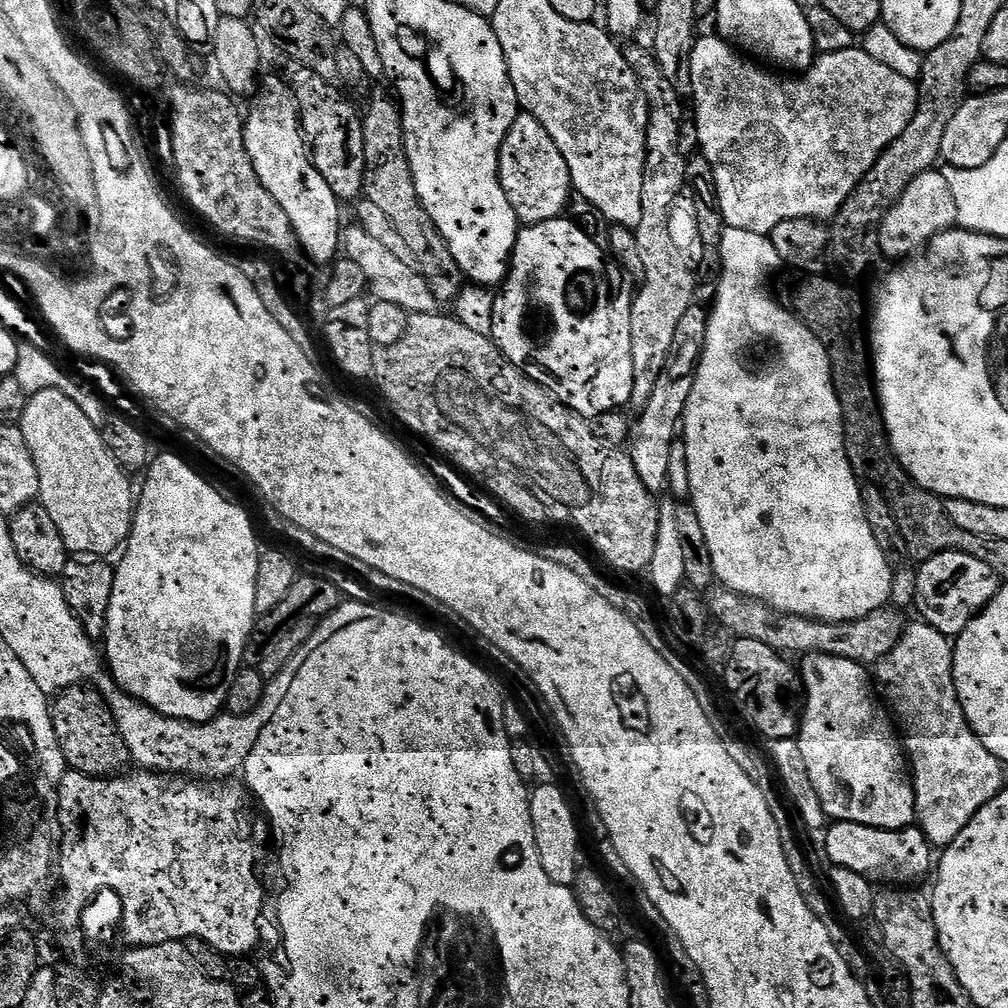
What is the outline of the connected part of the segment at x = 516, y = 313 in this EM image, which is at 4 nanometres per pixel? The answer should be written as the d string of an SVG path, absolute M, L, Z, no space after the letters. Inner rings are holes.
M568 218L547 220L541 224L529 224L521 227L516 234L516 245L512 251L512 263L493 306L493 330L490 338L500 347L500 353L514 366L521 368L531 380L538 382L545 390L558 397L566 407L585 418L595 418L607 412L623 409L625 407L623 404L631 396L634 396L636 387L634 362L632 361L632 339L630 338L630 318L632 314L626 307L625 301L623 304L616 297L615 290L612 289L612 276L608 273L608 264L604 261L604 254L606 256L605 249L600 249L578 225L571 224Z

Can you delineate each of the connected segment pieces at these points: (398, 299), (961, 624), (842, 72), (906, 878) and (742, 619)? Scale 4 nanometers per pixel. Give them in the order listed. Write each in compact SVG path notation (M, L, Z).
M359 226L353 228L345 227L342 232L342 252L349 260L353 260L362 274L366 274L368 279L367 291L373 292L373 297L382 302L391 302L393 306L402 306L411 315L437 314L441 311L442 303L434 296L430 286L427 285L423 277L412 264L403 264L386 246L382 246L366 230Z
M940 552L919 565L914 608L920 611L919 619L923 623L943 636L955 638L994 599L1001 587L1000 577L986 566L986 562L961 552Z
M701 35L692 45L692 52L688 56L687 79L692 80L692 104L696 107L696 140L712 167L711 179L714 181L718 211L724 217L724 223L729 228L738 230L750 230L757 232L759 236L768 236L775 232L782 222L787 220L814 220L817 222L831 221L838 214L838 210L850 198L850 194L856 189L860 180L872 169L874 162L910 126L910 122L916 113L916 107L920 101L920 90L917 81L910 78L902 78L890 66L882 66L870 54L864 52L863 47L840 48L837 52L828 52L817 55L813 59L811 68L803 74L777 74L767 67L761 66L755 59L741 54L733 48L727 40L721 40L719 35Z
M838 820L827 825L822 839L824 852L835 867L854 870L854 874L862 874L880 886L912 886L934 868L933 845L916 826L895 832Z
M727 590L713 591L711 615L724 628L733 632L733 637L754 642L766 642L775 652L789 654L800 652L807 654L830 654L834 658L850 658L850 662L858 662L865 666L875 666L900 640L906 627L905 613L892 606L885 606L866 614L861 620L811 620L805 616L794 616L779 612L763 604L760 600L751 600L748 596L740 596L737 592Z

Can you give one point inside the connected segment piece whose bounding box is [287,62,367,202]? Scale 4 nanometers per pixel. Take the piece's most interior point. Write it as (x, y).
(331, 126)

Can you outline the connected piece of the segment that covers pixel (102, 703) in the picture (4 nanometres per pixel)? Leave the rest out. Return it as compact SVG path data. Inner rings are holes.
M92 686L64 689L51 701L56 747L62 750L64 764L85 776L114 777L129 767L128 747L112 717L108 703Z

